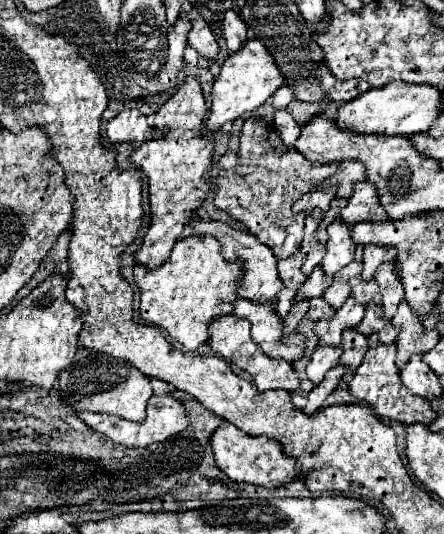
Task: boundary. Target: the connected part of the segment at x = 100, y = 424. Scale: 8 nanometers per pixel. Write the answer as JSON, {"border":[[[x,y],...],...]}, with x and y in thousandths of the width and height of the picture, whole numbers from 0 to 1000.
{"border":[[[367,738],[367,742],[345,742],[331,757],[331,783],[322,790],[291,790],[277,787],[268,779],[250,779],[250,775],[218,775],[218,772],[173,772],[178,787],[187,787],[200,801],[236,813],[241,820],[250,820],[255,828],[268,828],[277,835],[336,835],[345,828],[367,828],[394,813],[403,813],[408,805],[417,805],[426,798],[426,783],[417,775],[417,764],[403,749],[394,749],[385,738]]]}

